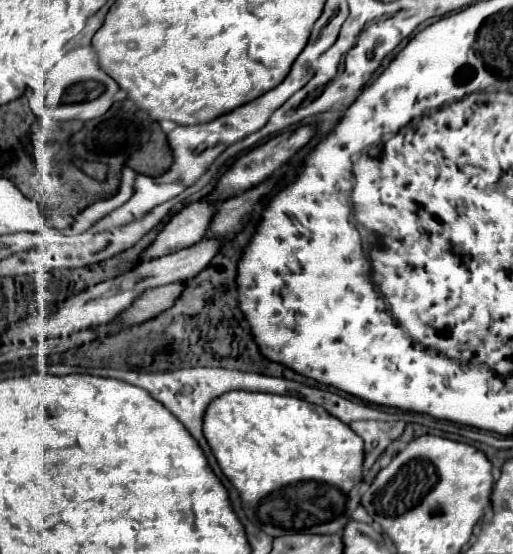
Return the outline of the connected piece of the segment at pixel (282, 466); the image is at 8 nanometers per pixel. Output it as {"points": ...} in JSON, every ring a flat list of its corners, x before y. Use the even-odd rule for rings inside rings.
{"points":[[231,391,209,405,203,419,203,435,221,471,239,491,247,519,271,537,283,533,341,533,351,513,359,507,363,439,319,405,289,395]]}

